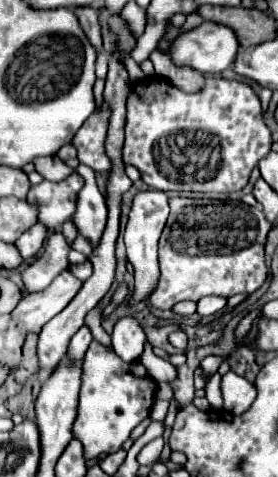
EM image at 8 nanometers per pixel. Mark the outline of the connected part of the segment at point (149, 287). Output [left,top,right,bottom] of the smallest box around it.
[125,191,169,307]

